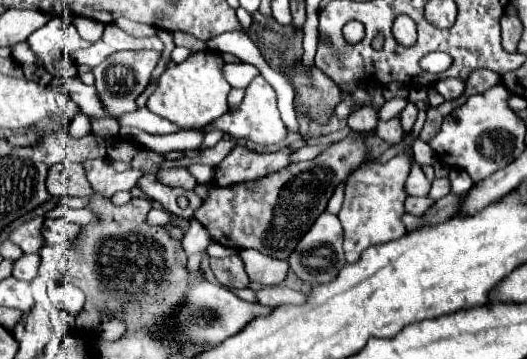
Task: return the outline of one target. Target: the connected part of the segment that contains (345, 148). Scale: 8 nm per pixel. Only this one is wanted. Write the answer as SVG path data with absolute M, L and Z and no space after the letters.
M350 133L316 159L292 163L290 169L280 169L264 179L232 187L216 187L214 183L206 183L208 197L196 209L194 219L200 221L208 229L210 237L224 247L238 251L250 247L274 259L286 261L302 235L312 227L314 219L326 209L328 199L332 197L332 183L336 189L338 183L342 183L346 175L366 159L366 155L368 149L364 147L364 139Z

